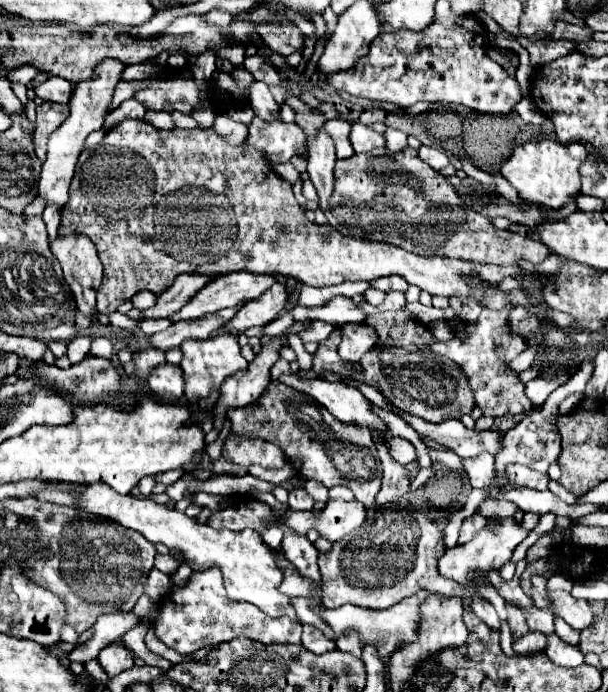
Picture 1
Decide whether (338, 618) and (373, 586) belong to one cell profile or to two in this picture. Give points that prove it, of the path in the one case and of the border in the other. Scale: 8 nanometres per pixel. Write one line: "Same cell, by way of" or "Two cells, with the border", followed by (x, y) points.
Two cells, with the border (322, 606), (329, 609), (338, 609), (343, 605), (353, 604), (359, 607), (378, 610), (392, 607)

